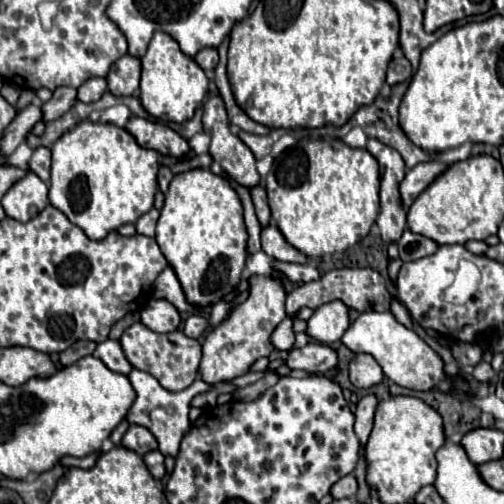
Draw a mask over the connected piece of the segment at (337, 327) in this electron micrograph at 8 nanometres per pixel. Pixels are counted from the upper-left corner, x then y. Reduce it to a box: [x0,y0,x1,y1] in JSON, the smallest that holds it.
[307,300,349,344]

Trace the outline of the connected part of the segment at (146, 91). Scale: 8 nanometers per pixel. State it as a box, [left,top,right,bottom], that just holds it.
[139,32,209,122]

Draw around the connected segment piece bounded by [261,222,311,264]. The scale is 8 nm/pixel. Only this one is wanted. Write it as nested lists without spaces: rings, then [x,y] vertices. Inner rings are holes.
[[[271,222],[267,228],[261,230],[261,248],[267,256],[279,260],[279,262],[297,262],[297,264],[309,264],[311,258],[293,248],[285,236],[279,232],[279,228]]]

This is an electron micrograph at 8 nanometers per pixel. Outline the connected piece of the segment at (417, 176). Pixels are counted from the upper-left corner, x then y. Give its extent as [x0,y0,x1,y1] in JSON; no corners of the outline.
[399,160,445,210]

